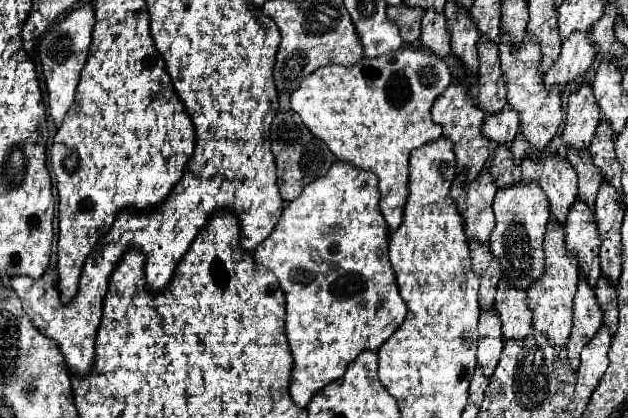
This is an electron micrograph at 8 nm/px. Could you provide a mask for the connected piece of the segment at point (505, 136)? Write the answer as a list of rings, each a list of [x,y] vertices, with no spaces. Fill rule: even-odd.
[[[504,108],[502,112],[486,116],[484,136],[488,136],[488,140],[496,144],[512,144],[518,126],[520,126],[518,112],[512,108]]]

